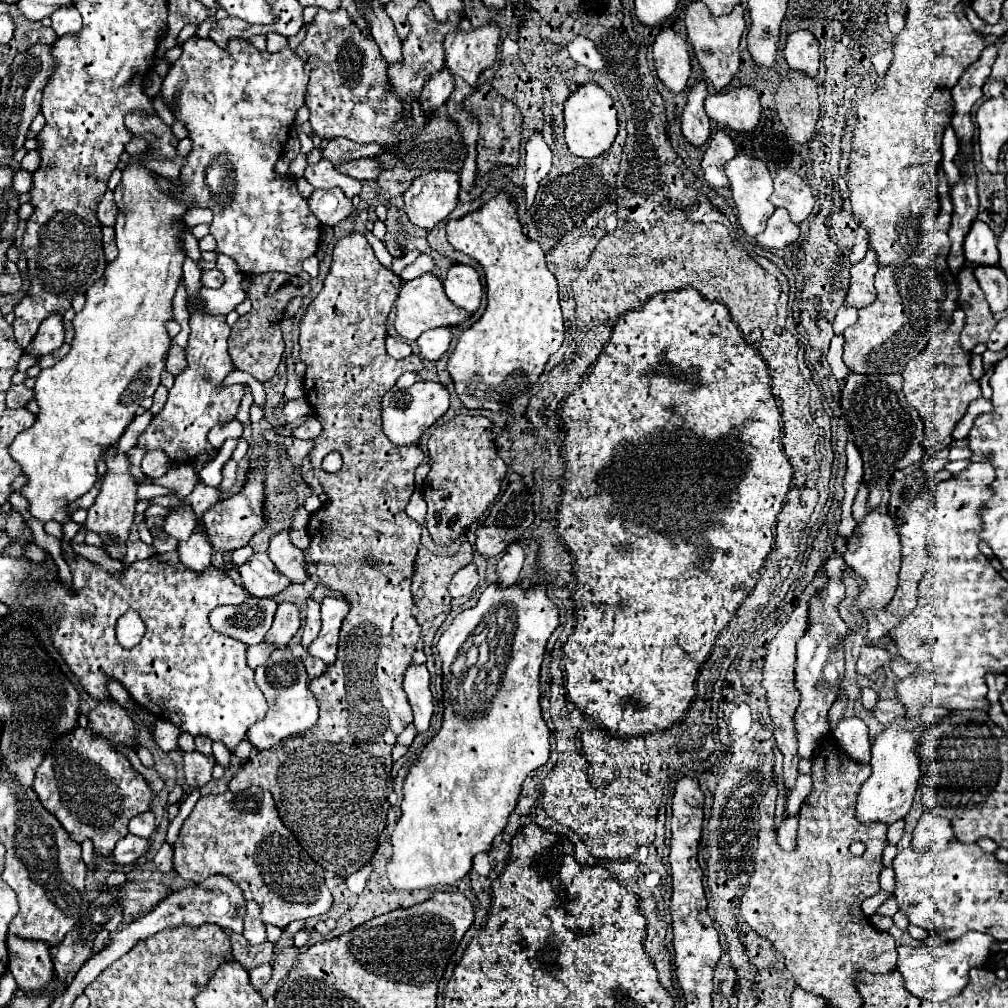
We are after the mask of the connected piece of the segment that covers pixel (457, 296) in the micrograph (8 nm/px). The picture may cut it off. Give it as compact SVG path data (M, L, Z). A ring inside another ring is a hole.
M453 264L445 276L443 288L445 288L447 298L455 306L467 310L469 314L473 314L479 308L483 288L479 282L479 274L471 266Z

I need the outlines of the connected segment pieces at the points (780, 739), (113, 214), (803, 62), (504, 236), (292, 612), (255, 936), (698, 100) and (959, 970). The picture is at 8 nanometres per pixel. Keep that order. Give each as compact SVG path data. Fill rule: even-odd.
M825 562L819 566L813 582L805 588L805 592L799 598L797 608L793 610L791 618L785 622L785 626L779 630L779 634L771 640L769 648L767 648L767 656L765 656L765 670L763 670L763 688L767 692L767 704L769 704L769 714L773 718L773 726L775 726L775 740L777 746L785 758L783 762L783 772L785 772L785 786L793 788L795 780L797 780L797 762L799 762L799 754L797 754L797 730L795 730L795 712L801 700L801 692L795 686L795 648L797 648L797 640L801 640L801 636L805 636L805 628L809 628L809 600L813 596L817 596L817 588L821 588L821 584L825 584Z
M107 190L103 200L99 202L99 208L97 208L97 216L99 216L99 222L103 226L113 226L115 220L117 220L117 204L113 200L113 192Z
M797 30L787 38L785 60L793 70L815 76L819 70L819 42L809 30Z
M499 190L489 202L485 202L479 210L461 216L459 220L447 222L447 242L477 260L485 272L487 282L487 308L483 316L463 330L457 340L455 350L449 356L447 370L453 378L455 392L467 408L487 408L501 410L511 398L513 388L519 388L519 380L535 380L541 376L543 366L555 354L563 342L563 314L559 306L557 282L545 264L545 254L541 246L527 238L517 220L517 202L507 194L507 190ZM519 370L529 370L529 376L519 376Z
M281 602L275 612L275 622L265 636L265 642L277 644L277 648L287 648L287 642L295 636L299 626L301 626L301 618L297 606L289 602Z
M247 902L247 912L245 912L245 924L243 924L243 936L251 944L261 944L265 942L265 924L259 914L259 906L253 902Z
M695 84L689 92L685 110L683 110L683 136L693 144L693 146L703 146L711 134L711 120L705 114L703 102L707 96L707 88L705 84Z
M967 932L965 936L939 948L897 946L897 952L899 952L897 970L903 974L905 988L911 994L925 1000L949 1000L967 986L969 968L985 966L985 962L993 956L993 944L997 944L993 936L985 936L983 932Z

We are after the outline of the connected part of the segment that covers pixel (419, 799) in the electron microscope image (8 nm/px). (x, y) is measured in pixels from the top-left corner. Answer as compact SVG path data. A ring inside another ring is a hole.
M491 584L483 590L479 602L471 608L461 612L453 624L443 632L443 636L439 638L439 656L443 660L443 706L445 706L445 714L443 714L443 726L439 730L439 734L425 746L425 750L421 752L419 760L411 766L405 784L403 784L403 802L401 802L401 818L395 824L393 836L391 836L391 846L393 846L393 854L387 862L387 876L389 882L397 888L397 890L405 890L405 892L413 892L413 890L421 890L421 888L429 888L429 886L449 886L455 884L459 878L467 876L471 870L471 862L473 856L477 852L489 852L493 838L499 836L507 824L507 818L511 814L511 810L517 804L517 796L521 792L521 784L523 780L529 776L529 772L533 772L535 768L543 766L549 760L549 728L541 716L541 706L539 706L539 668L543 662L543 652L545 652L545 644L549 640L549 636L553 634L553 630L559 626L557 620L557 606L545 596L545 588L543 586L535 586L531 590L523 590L519 584L509 586L509 588L501 588L499 584Z

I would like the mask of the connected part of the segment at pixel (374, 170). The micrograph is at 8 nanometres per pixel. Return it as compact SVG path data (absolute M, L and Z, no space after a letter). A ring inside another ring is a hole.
M361 158L361 160L353 160L349 164L339 164L337 172L347 174L355 180L375 180L381 170L373 158Z

